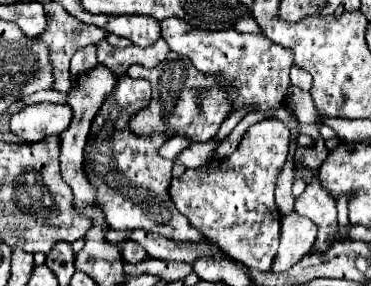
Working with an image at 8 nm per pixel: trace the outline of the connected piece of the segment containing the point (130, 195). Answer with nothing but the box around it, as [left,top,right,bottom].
[85,78,207,242]

